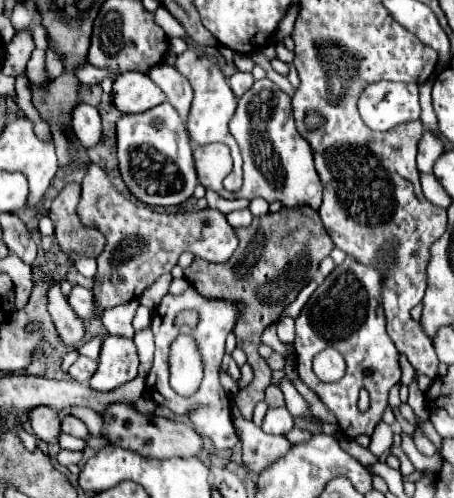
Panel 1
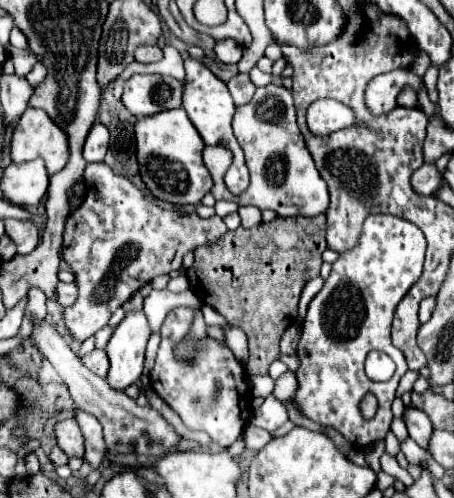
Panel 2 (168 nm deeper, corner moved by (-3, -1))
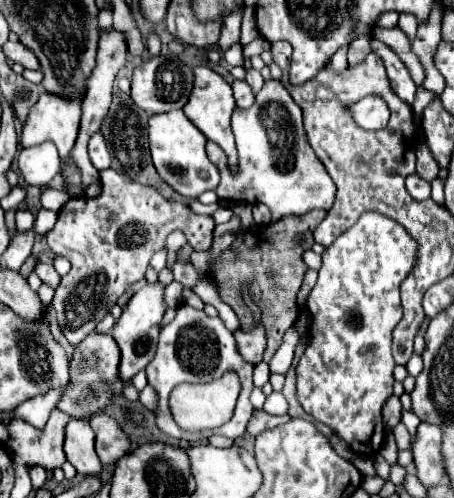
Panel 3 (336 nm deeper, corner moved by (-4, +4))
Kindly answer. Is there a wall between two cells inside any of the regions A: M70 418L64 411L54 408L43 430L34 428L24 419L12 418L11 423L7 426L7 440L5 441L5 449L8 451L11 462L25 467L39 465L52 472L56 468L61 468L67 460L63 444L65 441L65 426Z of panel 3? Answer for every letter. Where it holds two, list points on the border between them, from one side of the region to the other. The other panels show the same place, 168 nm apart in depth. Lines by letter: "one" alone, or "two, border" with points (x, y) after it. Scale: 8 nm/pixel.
A: one

